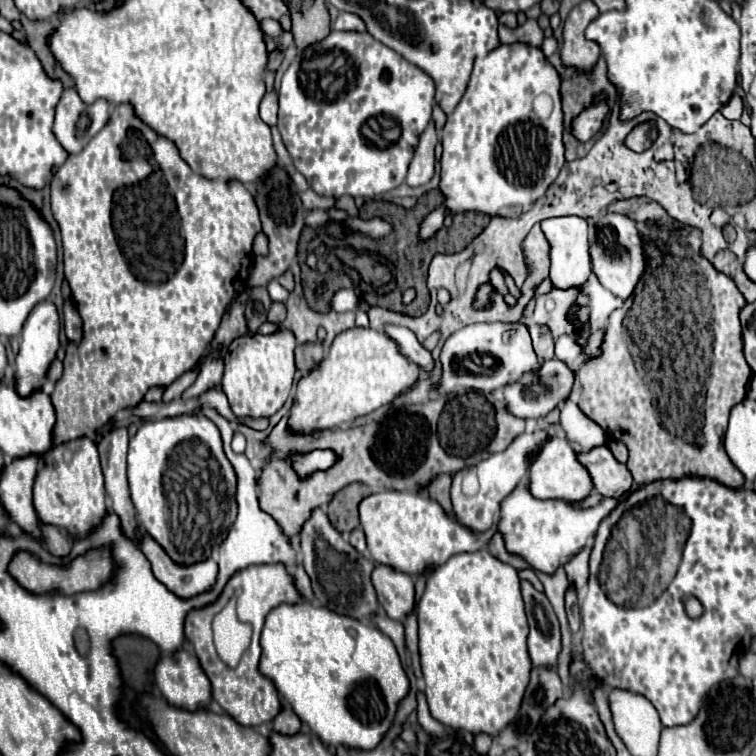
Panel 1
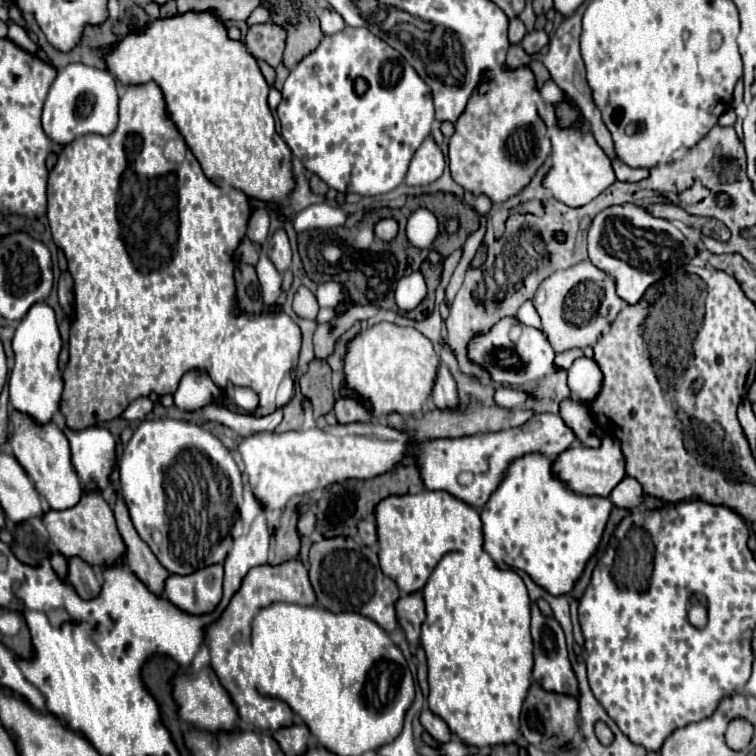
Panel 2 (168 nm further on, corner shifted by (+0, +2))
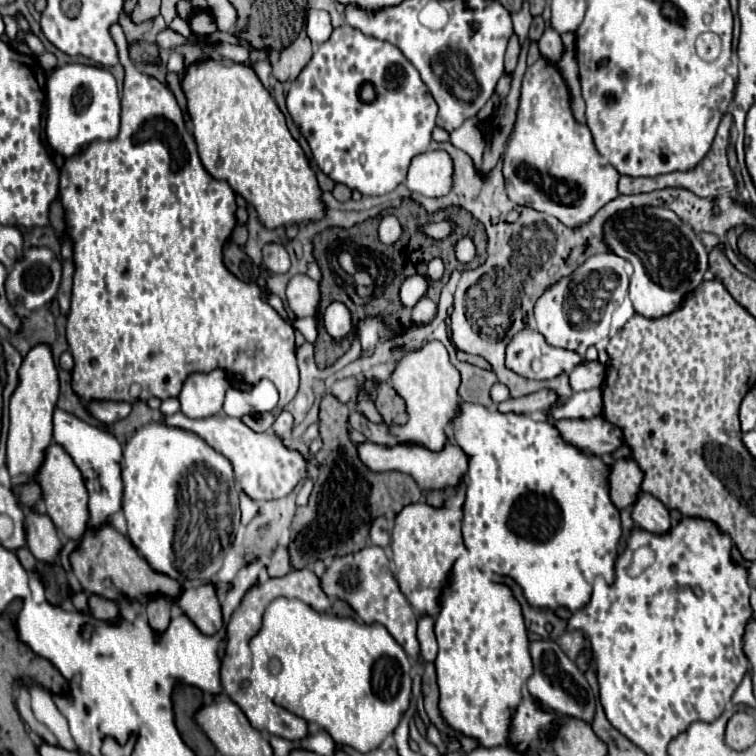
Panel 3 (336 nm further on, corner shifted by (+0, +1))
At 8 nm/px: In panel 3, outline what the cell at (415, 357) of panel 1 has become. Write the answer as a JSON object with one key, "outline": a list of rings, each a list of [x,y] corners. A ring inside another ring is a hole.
{"outline":[[[461,403],[461,415],[457,415],[457,421],[451,425],[453,441],[465,451],[469,457],[469,469],[467,469],[467,493],[465,493],[465,503],[463,503],[463,519],[461,519],[461,533],[463,541],[469,553],[477,557],[479,565],[485,565],[493,573],[501,577],[511,577],[523,591],[527,603],[531,607],[567,607],[571,613],[583,609],[593,591],[593,581],[595,577],[603,577],[607,585],[613,585],[615,581],[615,559],[617,559],[617,545],[621,539],[621,519],[617,507],[609,499],[609,471],[611,467],[597,455],[589,455],[581,449],[577,449],[571,443],[565,443],[559,429],[555,423],[543,419],[535,421],[525,413],[499,413],[499,411],[489,411],[483,405],[473,405],[473,403]]]}

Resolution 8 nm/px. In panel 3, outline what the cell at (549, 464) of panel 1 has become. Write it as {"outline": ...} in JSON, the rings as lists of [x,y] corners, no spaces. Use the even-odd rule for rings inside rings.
{"outline":[[[619,459],[613,463],[613,473],[609,473],[611,497],[617,509],[627,509],[635,505],[641,495],[643,471],[635,463],[635,459]]]}

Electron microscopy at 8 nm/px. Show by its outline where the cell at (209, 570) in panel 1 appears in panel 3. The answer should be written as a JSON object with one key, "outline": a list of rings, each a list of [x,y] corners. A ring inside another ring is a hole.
{"outline":[[[211,585],[199,589],[183,589],[175,605],[183,609],[183,613],[201,629],[203,635],[215,635],[223,627],[221,605]]]}

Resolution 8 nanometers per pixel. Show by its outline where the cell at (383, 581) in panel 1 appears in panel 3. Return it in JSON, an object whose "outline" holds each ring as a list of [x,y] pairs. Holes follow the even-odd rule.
{"outline":[[[421,617],[417,627],[417,637],[421,643],[421,659],[423,661],[435,661],[437,657],[437,639],[433,633],[435,621],[431,617]]]}

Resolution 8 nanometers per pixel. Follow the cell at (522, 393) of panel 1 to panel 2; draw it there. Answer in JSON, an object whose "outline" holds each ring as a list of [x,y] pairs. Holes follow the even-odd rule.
{"outline":[[[497,388],[495,390],[495,402],[501,408],[519,408],[527,400],[527,392],[521,388]]]}

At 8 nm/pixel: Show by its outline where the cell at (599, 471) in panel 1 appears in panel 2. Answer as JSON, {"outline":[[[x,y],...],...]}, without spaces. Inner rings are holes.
{"outline":[[[625,476],[609,494],[609,500],[619,508],[635,508],[641,504],[641,498],[643,498],[641,484],[637,484],[637,480],[633,480],[631,476]]]}

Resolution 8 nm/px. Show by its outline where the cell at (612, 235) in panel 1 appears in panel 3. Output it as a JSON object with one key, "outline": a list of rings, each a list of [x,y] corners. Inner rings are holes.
{"outline":[[[639,207],[613,215],[605,223],[605,243],[613,253],[631,261],[635,273],[631,277],[629,297],[635,311],[647,319],[657,319],[679,309],[685,295],[703,283],[709,267],[709,251],[701,239],[667,207]]]}

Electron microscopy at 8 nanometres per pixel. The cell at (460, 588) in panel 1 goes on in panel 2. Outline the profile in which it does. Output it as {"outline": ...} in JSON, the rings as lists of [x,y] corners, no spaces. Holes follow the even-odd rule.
{"outline":[[[449,552],[435,566],[425,588],[427,618],[421,626],[421,646],[429,666],[427,704],[433,714],[441,716],[451,732],[463,742],[483,748],[519,740],[519,714],[527,696],[533,670],[533,640],[529,632],[527,588],[515,570],[501,570],[487,554],[465,556]]]}

